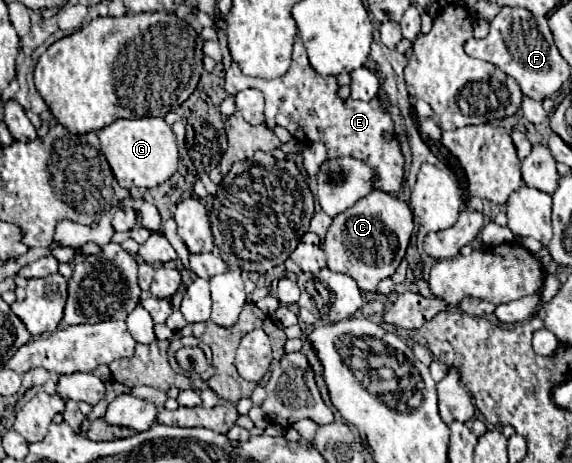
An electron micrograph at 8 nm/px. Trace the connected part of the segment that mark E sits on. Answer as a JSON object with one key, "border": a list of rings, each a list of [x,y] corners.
{"border":[[[298,37],[294,41],[292,65],[282,77],[272,79],[272,81],[246,77],[242,75],[240,67],[232,63],[230,69],[226,71],[224,81],[226,81],[224,89],[230,95],[236,95],[238,91],[246,87],[254,87],[264,93],[268,129],[274,129],[276,125],[280,125],[280,127],[286,127],[290,135],[298,141],[320,141],[328,149],[328,159],[340,159],[346,155],[360,159],[376,173],[376,181],[372,181],[376,189],[382,189],[390,195],[400,191],[402,181],[404,181],[406,159],[400,151],[390,113],[380,105],[378,97],[374,97],[372,101],[356,101],[352,97],[340,99],[336,77],[322,77],[312,69],[306,57],[306,49]]]}

